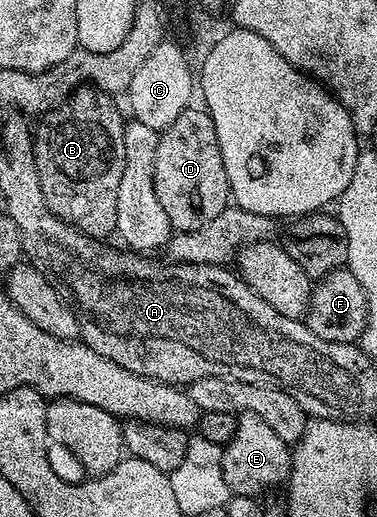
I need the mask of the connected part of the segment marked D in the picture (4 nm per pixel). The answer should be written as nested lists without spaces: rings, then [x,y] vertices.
[[[189,108],[160,134],[160,143],[156,146],[156,191],[158,200],[163,204],[172,227],[178,232],[201,230],[218,216],[230,204],[227,164],[223,160],[223,148],[219,144],[219,132],[207,109]]]

